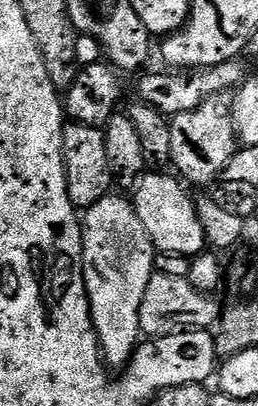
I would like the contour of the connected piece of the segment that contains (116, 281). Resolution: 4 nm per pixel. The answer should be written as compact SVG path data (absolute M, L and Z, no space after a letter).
M107 195L95 205L85 210L80 221L82 227L82 274L86 277L86 298L90 301L90 318L98 336L98 344L104 354L107 366L122 367L140 344L142 324L140 323L140 307L144 299L144 291L148 291L148 283L154 278L154 258L156 250L148 239L148 231L144 231L144 223L140 223L140 215L136 215L133 200Z

